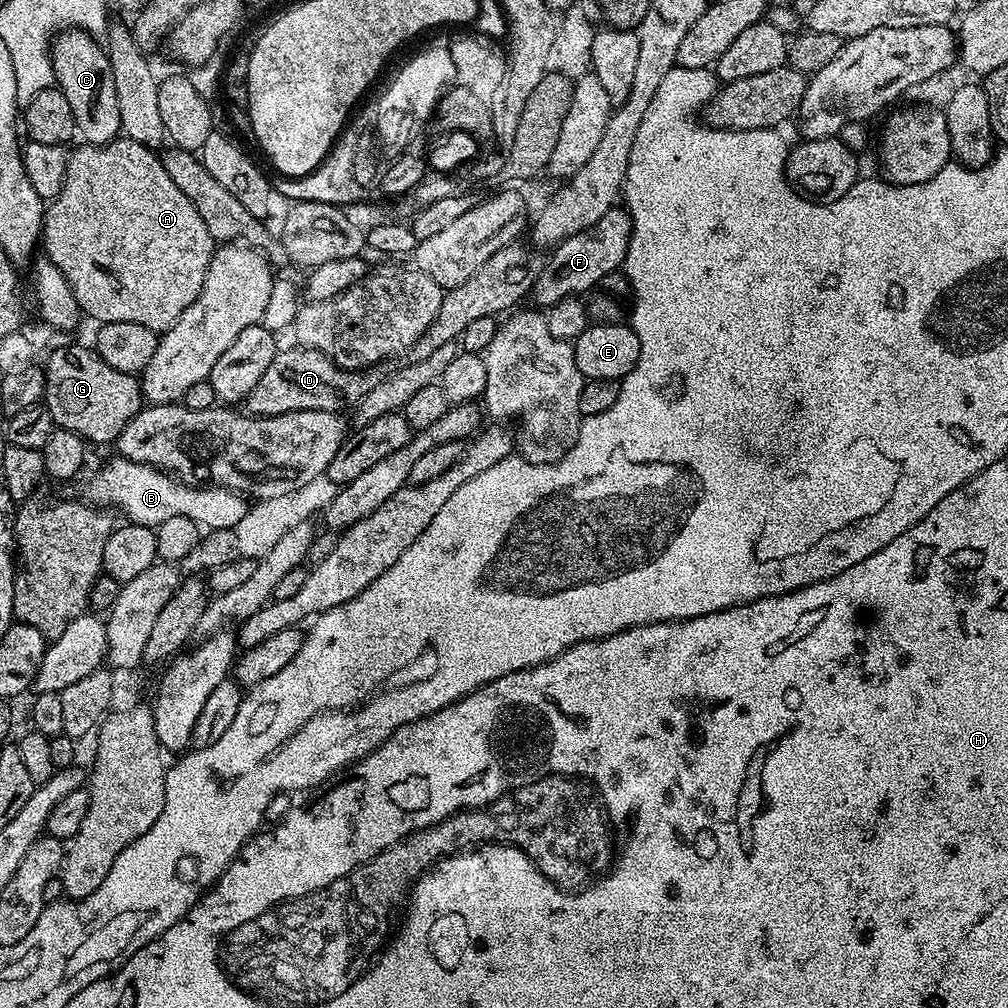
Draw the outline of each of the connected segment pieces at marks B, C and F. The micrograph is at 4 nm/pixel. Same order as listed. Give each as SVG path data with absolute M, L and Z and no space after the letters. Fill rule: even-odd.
M115 458L104 464L92 476L88 484L87 499L97 506L117 508L125 512L134 524L155 526L166 522L166 518L181 516L190 518L205 529L234 528L249 508L249 501L241 493L230 488L215 486L189 486L149 464L139 464L133 460Z
M78 28L56 33L51 45L52 74L55 87L66 94L79 135L90 144L105 144L121 135L118 118L118 94L114 90L114 74L107 51L101 41Z
M617 206L606 210L592 228L582 230L570 238L559 241L552 252L552 257L546 260L546 266L541 267L537 278L532 283L531 299L536 299L541 309L547 310L559 300L567 296L587 293L588 289L606 274L617 271L626 258L626 250L632 237L632 215L627 208Z

